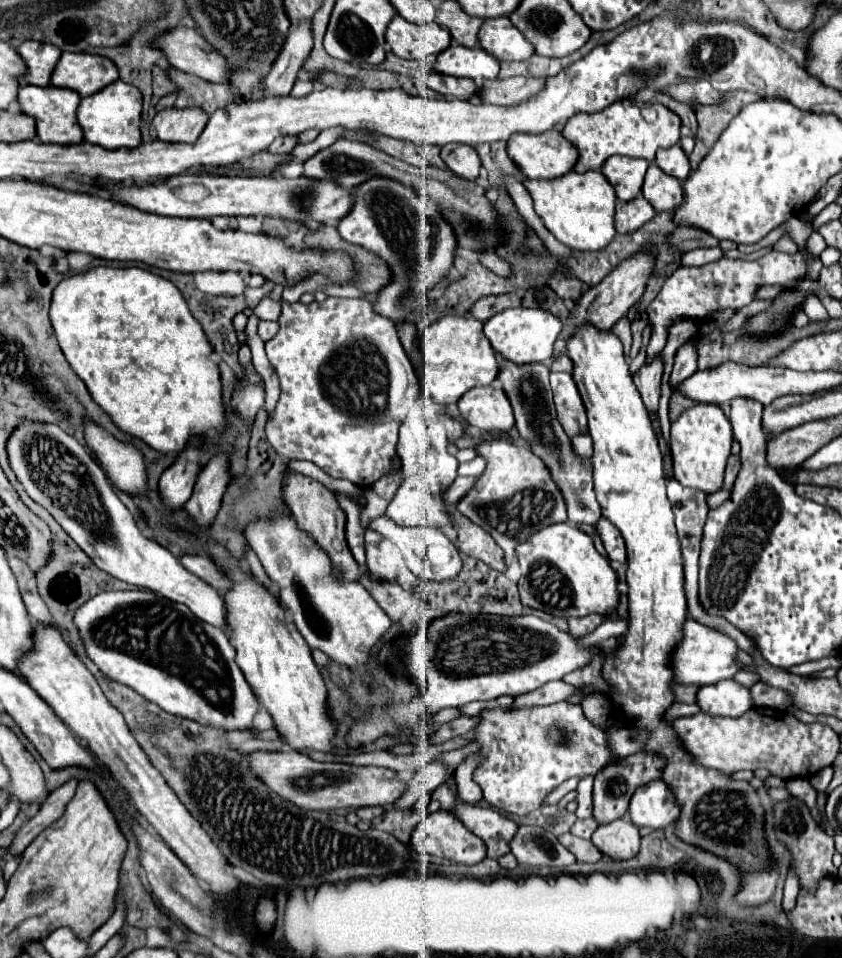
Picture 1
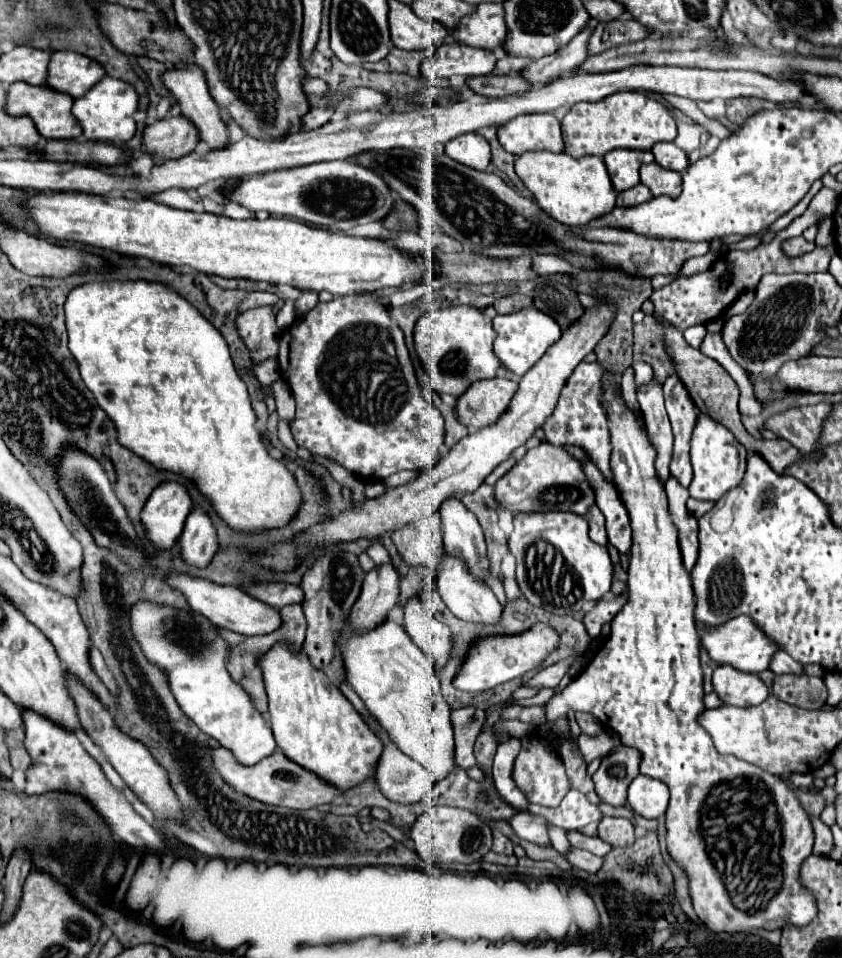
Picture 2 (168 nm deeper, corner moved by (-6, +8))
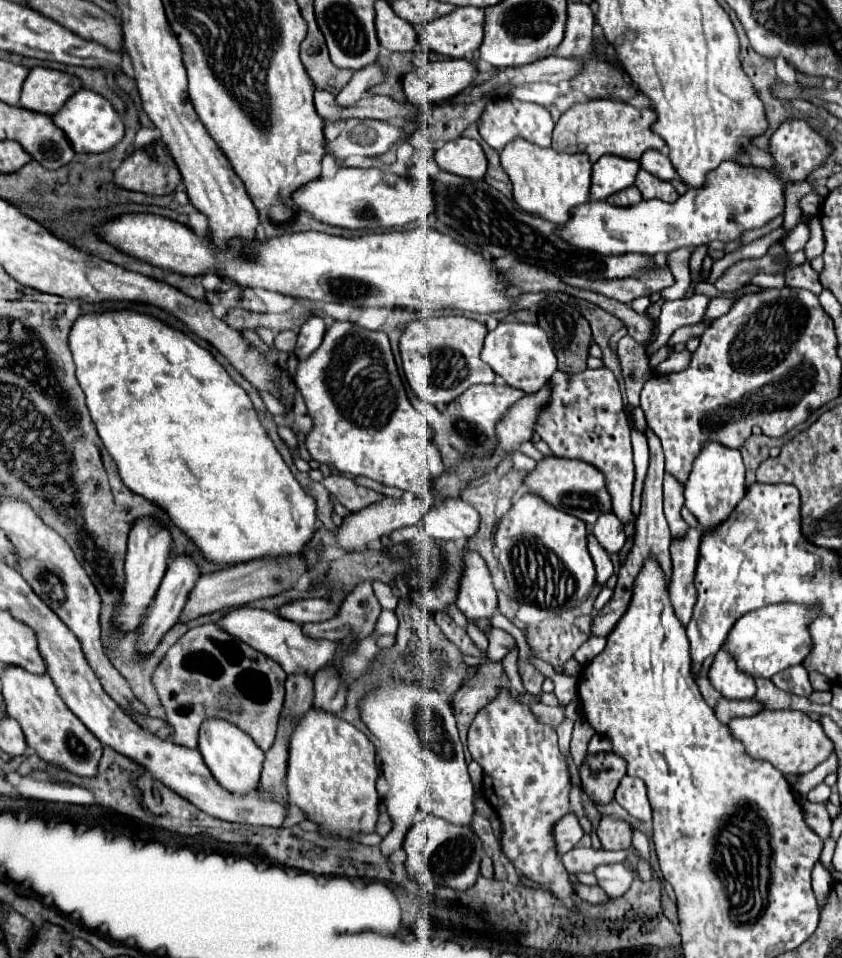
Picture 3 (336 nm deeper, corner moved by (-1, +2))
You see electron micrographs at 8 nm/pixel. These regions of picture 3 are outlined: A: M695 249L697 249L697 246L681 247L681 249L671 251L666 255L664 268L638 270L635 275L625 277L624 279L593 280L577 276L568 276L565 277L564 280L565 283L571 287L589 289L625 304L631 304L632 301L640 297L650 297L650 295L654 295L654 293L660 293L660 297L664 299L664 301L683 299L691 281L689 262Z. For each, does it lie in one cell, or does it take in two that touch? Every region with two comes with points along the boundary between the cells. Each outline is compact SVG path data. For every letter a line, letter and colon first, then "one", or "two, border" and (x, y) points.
A: two, border (665, 266), (673, 277), (674, 282), (659, 292)

